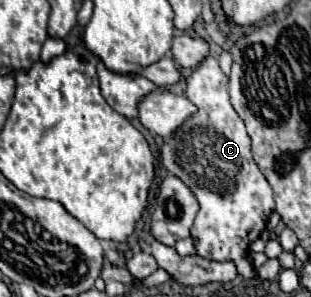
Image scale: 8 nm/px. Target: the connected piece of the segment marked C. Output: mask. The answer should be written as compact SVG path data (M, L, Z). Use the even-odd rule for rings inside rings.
M207 57L187 77L187 97L199 109L171 139L161 147L161 163L179 177L199 199L199 213L191 235L197 237L197 255L215 261L231 259L239 275L251 279L253 265L245 255L249 243L259 239L267 227L267 217L275 211L273 191L251 157L251 137L243 119L231 105L227 91L229 77L221 71L219 61Z

